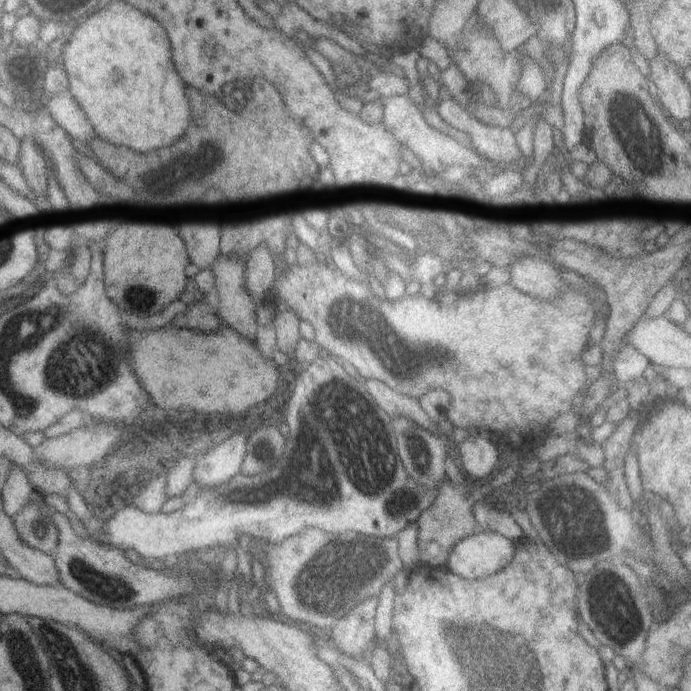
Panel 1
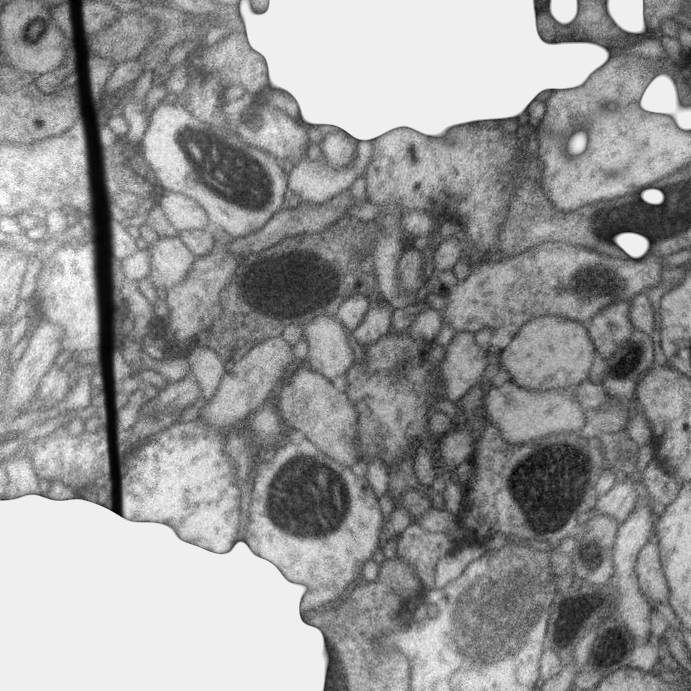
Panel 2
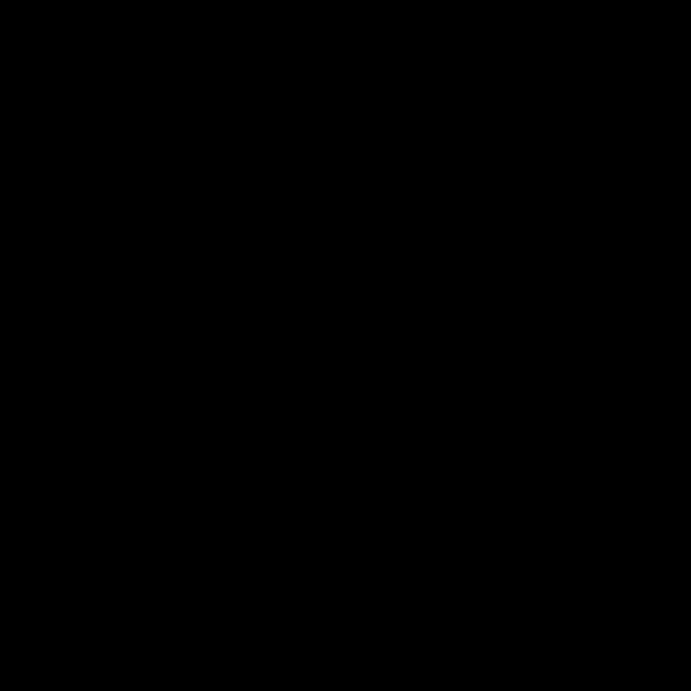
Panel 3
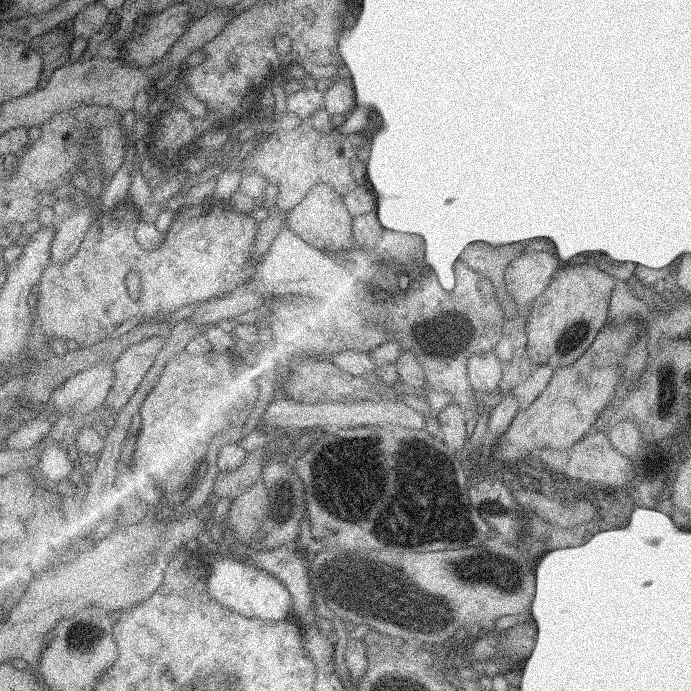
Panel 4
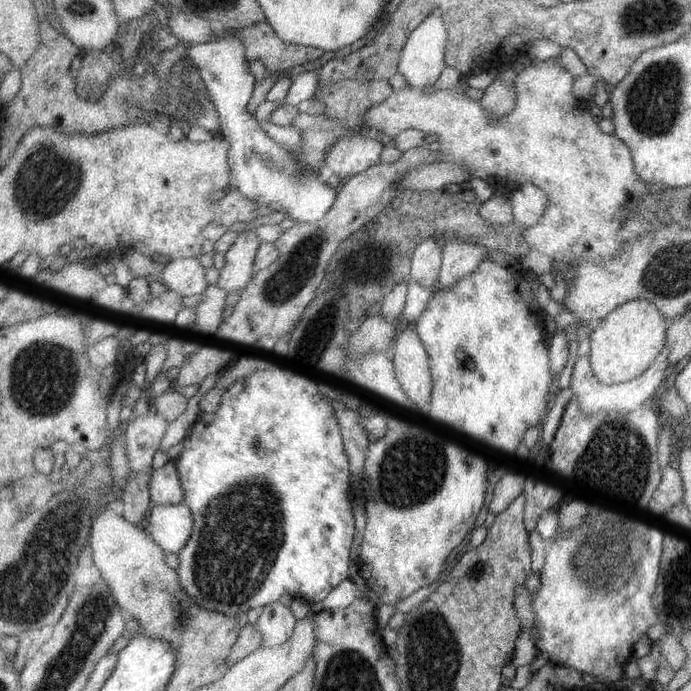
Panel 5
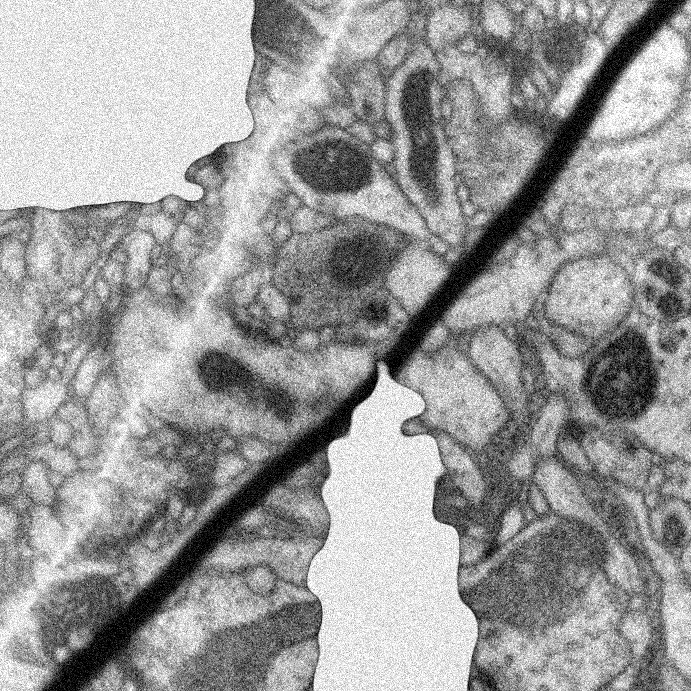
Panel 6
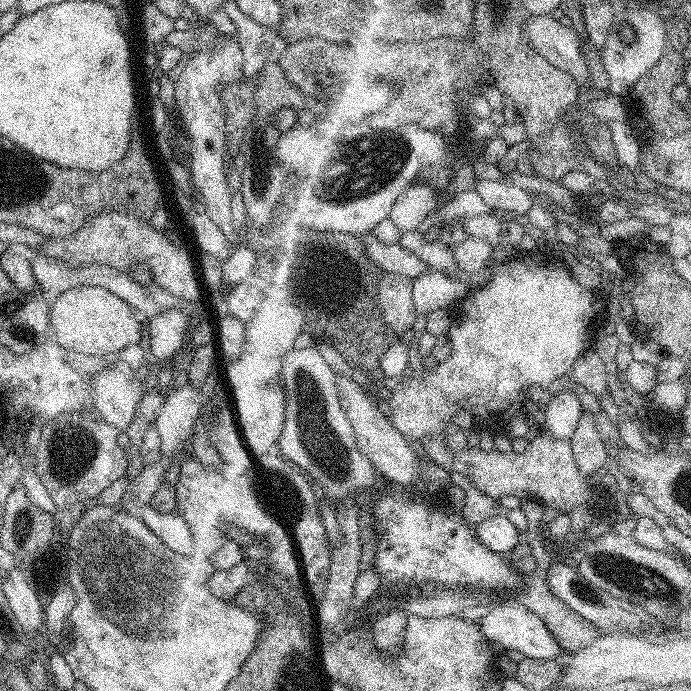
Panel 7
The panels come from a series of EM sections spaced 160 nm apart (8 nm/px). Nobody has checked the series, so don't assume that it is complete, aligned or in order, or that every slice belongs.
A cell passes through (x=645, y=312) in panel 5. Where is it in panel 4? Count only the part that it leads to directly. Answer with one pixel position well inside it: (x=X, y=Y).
(x=568, y=317)

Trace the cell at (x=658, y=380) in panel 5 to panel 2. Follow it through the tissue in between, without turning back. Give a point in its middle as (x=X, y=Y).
(x=525, y=414)

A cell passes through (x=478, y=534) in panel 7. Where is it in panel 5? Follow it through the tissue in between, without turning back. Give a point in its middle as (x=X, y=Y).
(x=171, y=525)

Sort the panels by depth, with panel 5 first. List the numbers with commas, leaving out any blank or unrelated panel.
5, 2, 7, 6, 1, 4

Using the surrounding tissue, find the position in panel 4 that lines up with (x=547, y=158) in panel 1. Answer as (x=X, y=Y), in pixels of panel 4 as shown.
(x=155, y=174)

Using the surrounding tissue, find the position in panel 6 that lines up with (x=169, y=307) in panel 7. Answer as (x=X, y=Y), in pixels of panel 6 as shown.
(x=528, y=275)

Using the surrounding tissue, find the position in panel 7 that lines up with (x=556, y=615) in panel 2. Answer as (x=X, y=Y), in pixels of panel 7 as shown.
(x=52, y=573)

